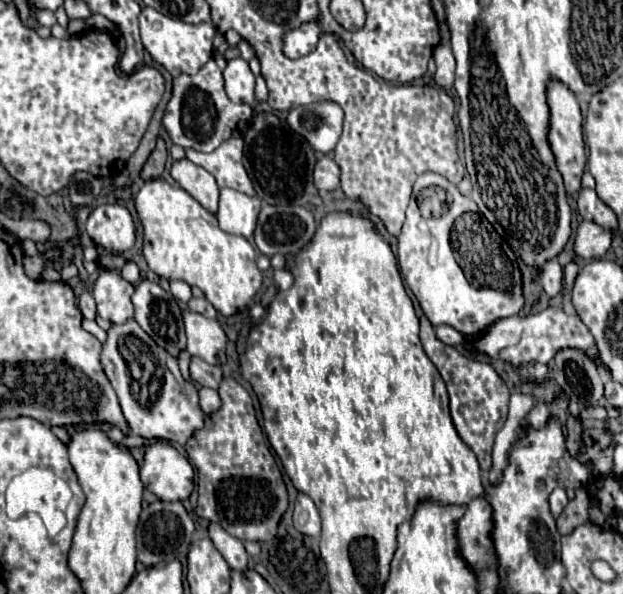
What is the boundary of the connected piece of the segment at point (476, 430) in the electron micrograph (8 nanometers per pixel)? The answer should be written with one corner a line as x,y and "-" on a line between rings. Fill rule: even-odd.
419,312
419,322
421,322
421,344
429,356
429,360
437,366
441,372
447,392
449,392
449,404
451,404
451,418
453,424
461,436
461,440
475,452
479,466
483,474
491,470
491,450
493,450
493,440
495,434
501,430
501,426
507,420
507,406
509,406
509,388
505,382
499,378
499,374
485,362
469,360
463,354
459,354
453,346
447,346
435,338
435,328
429,322
429,318

